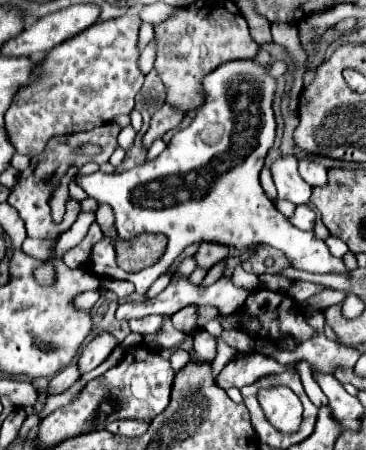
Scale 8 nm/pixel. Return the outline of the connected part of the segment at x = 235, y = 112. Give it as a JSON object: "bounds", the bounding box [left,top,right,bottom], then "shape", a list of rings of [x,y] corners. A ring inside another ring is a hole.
{"bounds":[76,59,350,295],"shape":[[[256,59],[222,63],[202,79],[204,101],[198,107],[194,121],[178,131],[152,163],[138,165],[120,175],[104,171],[76,175],[76,183],[88,193],[88,197],[112,205],[116,229],[122,239],[130,239],[142,231],[164,233],[168,237],[164,255],[154,265],[136,273],[126,273],[116,265],[116,251],[110,239],[98,241],[90,257],[94,273],[100,277],[132,281],[136,293],[144,295],[146,289],[164,275],[174,259],[192,243],[218,243],[238,251],[272,245],[284,251],[294,269],[322,275],[350,273],[344,261],[328,251],[324,239],[316,237],[314,231],[296,229],[266,197],[260,185],[260,171],[276,137],[276,117],[272,109],[276,79],[270,75],[270,69],[272,63],[262,65]],[[174,177],[184,181],[170,181]],[[102,243],[110,249],[102,249]]]}

